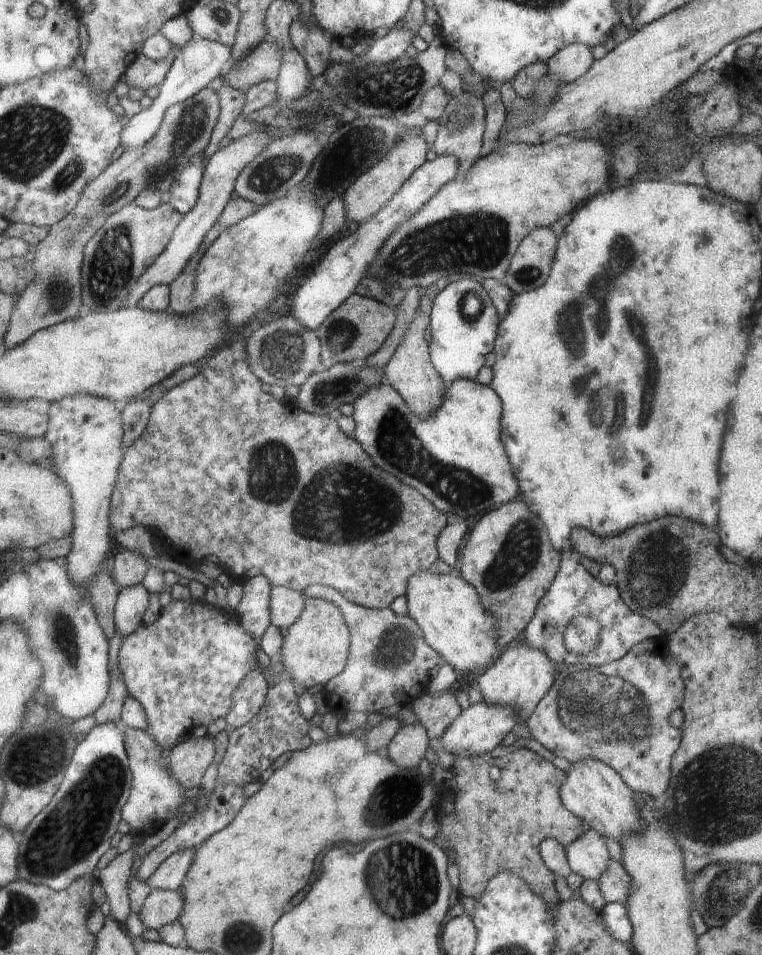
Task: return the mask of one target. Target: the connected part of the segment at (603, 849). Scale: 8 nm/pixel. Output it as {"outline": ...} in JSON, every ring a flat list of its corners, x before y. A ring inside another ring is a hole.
{"outline":[[594,830,584,832,584,836,568,844,565,853,571,872,583,879,600,880,610,864,611,856,605,838]]}

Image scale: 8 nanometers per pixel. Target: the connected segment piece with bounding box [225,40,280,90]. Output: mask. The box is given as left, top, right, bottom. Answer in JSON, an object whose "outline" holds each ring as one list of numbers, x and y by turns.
{"outline":[[265,40,256,47,244,64,234,64,225,76,225,81,234,88,248,90,254,84,265,80,277,80,280,72,280,52,274,44]]}

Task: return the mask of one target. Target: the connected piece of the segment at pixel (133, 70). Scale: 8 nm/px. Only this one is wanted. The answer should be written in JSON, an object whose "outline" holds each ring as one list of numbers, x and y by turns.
{"outline":[[174,45,172,54,166,60,154,60,142,53,126,74,126,82,131,88,140,88,147,92,150,88,161,87,179,54]]}

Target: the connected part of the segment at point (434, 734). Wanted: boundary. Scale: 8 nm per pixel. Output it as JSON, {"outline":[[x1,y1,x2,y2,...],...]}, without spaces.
{"outline":[[452,689,438,694,424,692,412,700,412,705,429,739,441,739,461,712]]}

